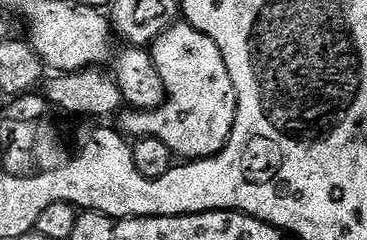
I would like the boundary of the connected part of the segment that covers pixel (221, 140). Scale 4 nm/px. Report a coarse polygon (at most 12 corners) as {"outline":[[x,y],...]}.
{"outline":[[184,21],[151,44],[165,99],[120,130],[181,161],[224,149],[237,116],[219,45]]}

